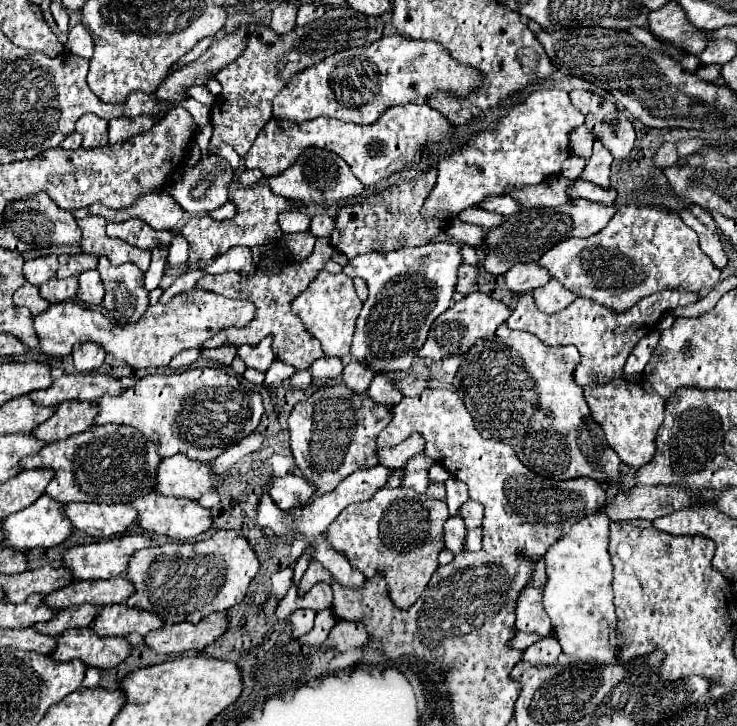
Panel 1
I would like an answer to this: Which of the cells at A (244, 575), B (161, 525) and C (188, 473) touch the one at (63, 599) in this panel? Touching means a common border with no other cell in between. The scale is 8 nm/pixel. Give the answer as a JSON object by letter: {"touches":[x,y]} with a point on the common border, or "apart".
{"A":{"touches":[131,584]},"B":"apart","C":"apart"}

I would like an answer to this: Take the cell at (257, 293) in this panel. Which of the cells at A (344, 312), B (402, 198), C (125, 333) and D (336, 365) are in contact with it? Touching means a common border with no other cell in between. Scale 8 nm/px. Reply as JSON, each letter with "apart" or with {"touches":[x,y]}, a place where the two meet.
{"A":{"touches":[301,319]},"B":{"touches":[331,244]},"C":{"touches":[233,298]},"D":{"touches":[315,360]}}

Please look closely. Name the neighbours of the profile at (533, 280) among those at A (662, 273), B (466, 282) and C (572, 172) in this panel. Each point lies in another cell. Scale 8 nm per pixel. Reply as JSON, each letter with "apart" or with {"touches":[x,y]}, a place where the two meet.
{"A":{"touches":[544,268]},"B":"apart","C":"apart"}

